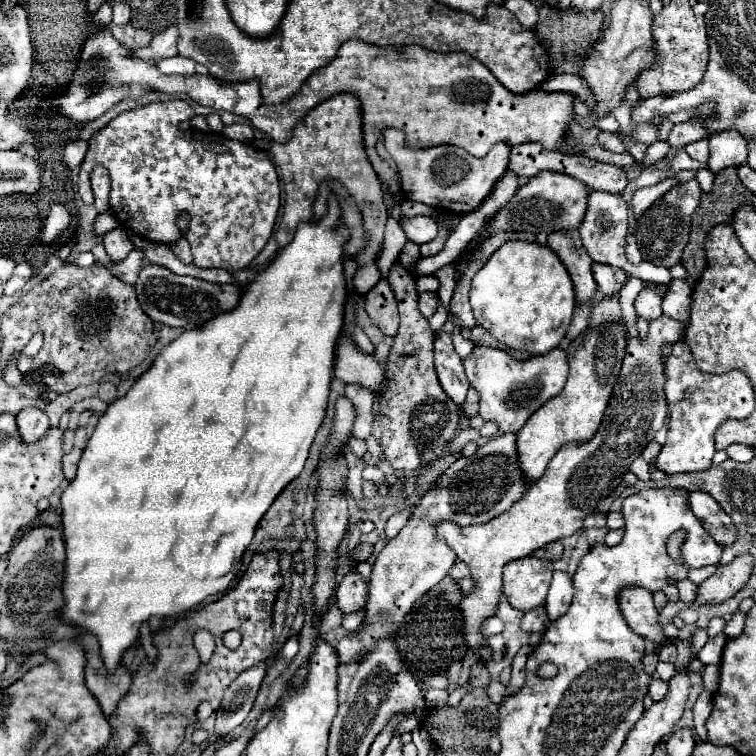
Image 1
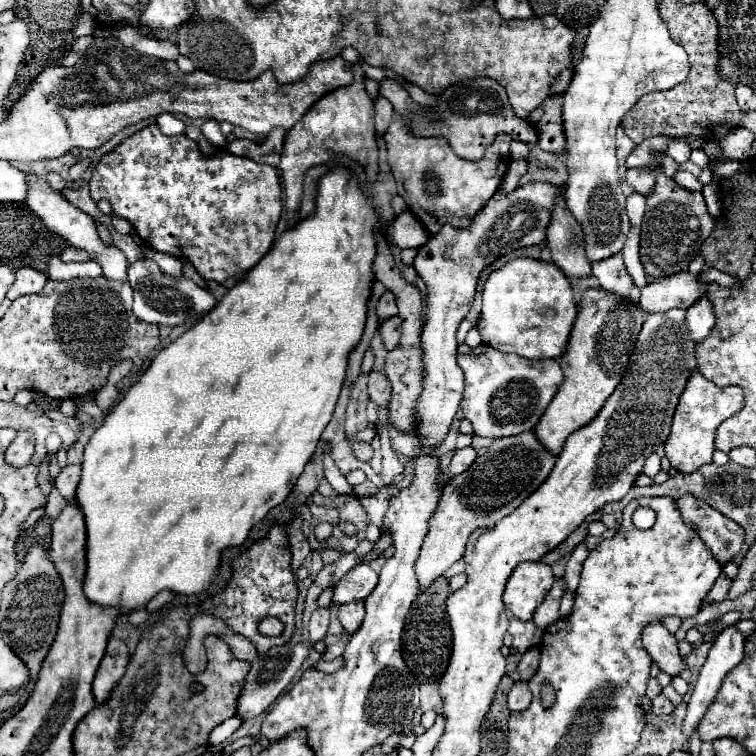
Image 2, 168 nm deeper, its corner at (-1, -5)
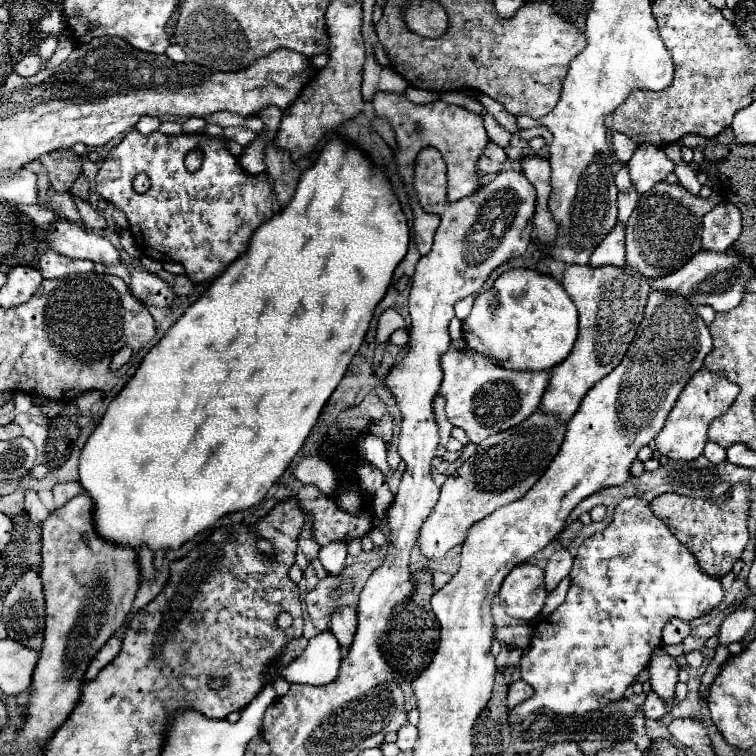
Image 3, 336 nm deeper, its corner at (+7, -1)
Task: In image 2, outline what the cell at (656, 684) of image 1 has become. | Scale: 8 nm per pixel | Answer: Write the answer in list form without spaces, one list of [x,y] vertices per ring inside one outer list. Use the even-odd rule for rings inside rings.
[[[660,694],[658,698],[652,700],[652,712],[654,714],[672,714],[672,710],[674,710],[674,706],[664,694]]]

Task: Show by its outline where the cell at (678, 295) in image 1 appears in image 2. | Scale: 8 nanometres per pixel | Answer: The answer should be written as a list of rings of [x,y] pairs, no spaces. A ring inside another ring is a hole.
[[[702,298],[700,302],[688,308],[688,330],[694,340],[698,342],[704,340],[710,334],[710,330],[714,328],[714,322],[716,322],[716,314],[708,298]]]

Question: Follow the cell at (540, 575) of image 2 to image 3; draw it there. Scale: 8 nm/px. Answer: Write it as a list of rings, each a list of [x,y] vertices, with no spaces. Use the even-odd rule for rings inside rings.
[[[518,564],[504,578],[498,592],[504,610],[512,618],[532,622],[546,600],[544,592],[544,570],[534,564]]]

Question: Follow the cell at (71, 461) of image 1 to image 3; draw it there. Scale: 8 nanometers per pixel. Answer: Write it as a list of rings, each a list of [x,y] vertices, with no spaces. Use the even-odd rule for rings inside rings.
[[[58,482],[54,486],[54,502],[56,508],[64,506],[68,500],[72,500],[74,496],[78,496],[82,492],[82,486],[78,482]]]

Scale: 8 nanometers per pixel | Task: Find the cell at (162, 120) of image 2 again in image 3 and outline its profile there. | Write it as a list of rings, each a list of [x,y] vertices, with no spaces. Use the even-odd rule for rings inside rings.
[[[144,116],[144,118],[140,118],[140,122],[136,124],[136,130],[142,132],[142,134],[152,134],[152,132],[156,132],[158,128],[160,128],[160,118],[156,118],[156,116]]]

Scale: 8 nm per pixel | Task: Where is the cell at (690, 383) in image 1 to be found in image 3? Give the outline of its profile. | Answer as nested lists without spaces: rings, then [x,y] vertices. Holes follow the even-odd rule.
[[[698,370],[696,376],[690,378],[688,386],[684,386],[676,406],[668,414],[668,420],[662,428],[662,432],[656,436],[656,448],[662,456],[668,456],[670,460],[684,460],[690,462],[698,458],[708,442],[708,426],[716,416],[722,416],[732,406],[734,398],[738,394],[738,386],[726,380],[720,374],[710,374],[708,370]]]

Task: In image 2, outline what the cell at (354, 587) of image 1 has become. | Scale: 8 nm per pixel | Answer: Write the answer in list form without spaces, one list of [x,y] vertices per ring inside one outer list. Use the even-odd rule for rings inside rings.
[[[358,600],[358,602],[348,602],[348,604],[340,606],[338,620],[346,634],[354,634],[364,620],[364,602]]]

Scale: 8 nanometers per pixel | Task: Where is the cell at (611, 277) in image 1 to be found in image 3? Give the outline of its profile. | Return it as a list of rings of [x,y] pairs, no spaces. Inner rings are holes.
[[[616,226],[612,230],[612,234],[608,234],[608,238],[604,238],[604,242],[592,252],[590,266],[594,266],[594,268],[600,268],[600,266],[624,268],[626,266],[626,260],[624,260],[624,228],[622,226]]]

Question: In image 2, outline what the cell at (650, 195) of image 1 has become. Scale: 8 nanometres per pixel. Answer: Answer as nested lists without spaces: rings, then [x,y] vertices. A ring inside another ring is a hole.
[[[678,170],[678,184],[690,190],[702,190],[702,184],[698,182],[698,178],[686,170]]]

